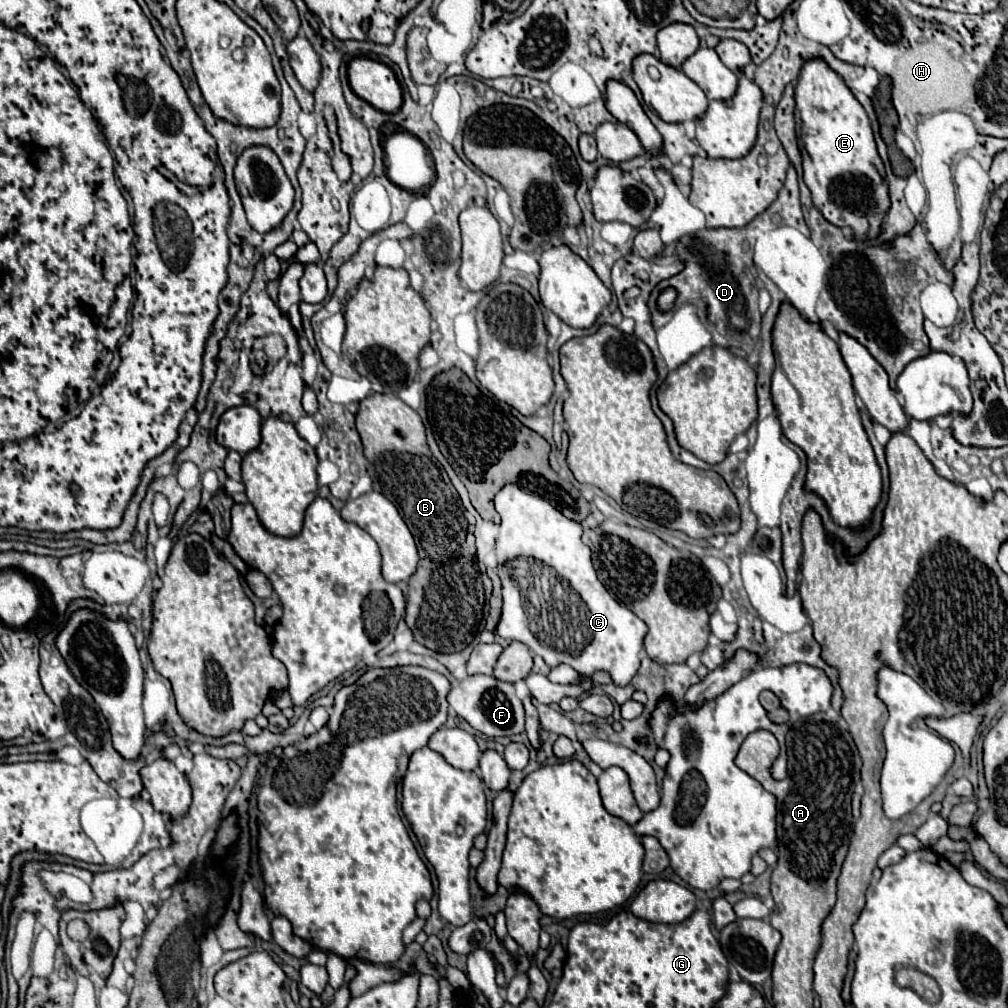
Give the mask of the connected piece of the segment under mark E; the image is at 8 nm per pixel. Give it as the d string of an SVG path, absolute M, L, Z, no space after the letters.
M819 58L807 60L801 68L795 102L801 120L801 144L809 156L809 160L803 160L803 180L811 190L815 208L833 226L849 226L857 238L877 238L891 200L889 188L879 174L883 166L867 112L843 78Z

